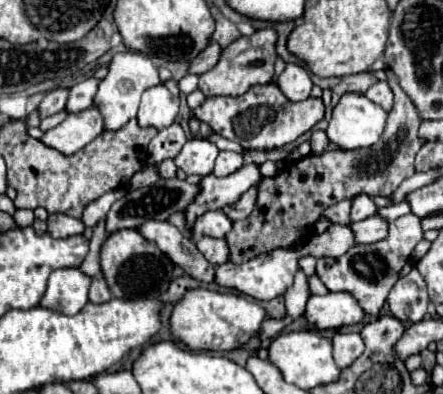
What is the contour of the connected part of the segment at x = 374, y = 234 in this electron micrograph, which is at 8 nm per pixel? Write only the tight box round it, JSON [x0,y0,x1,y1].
[351,213,389,245]

